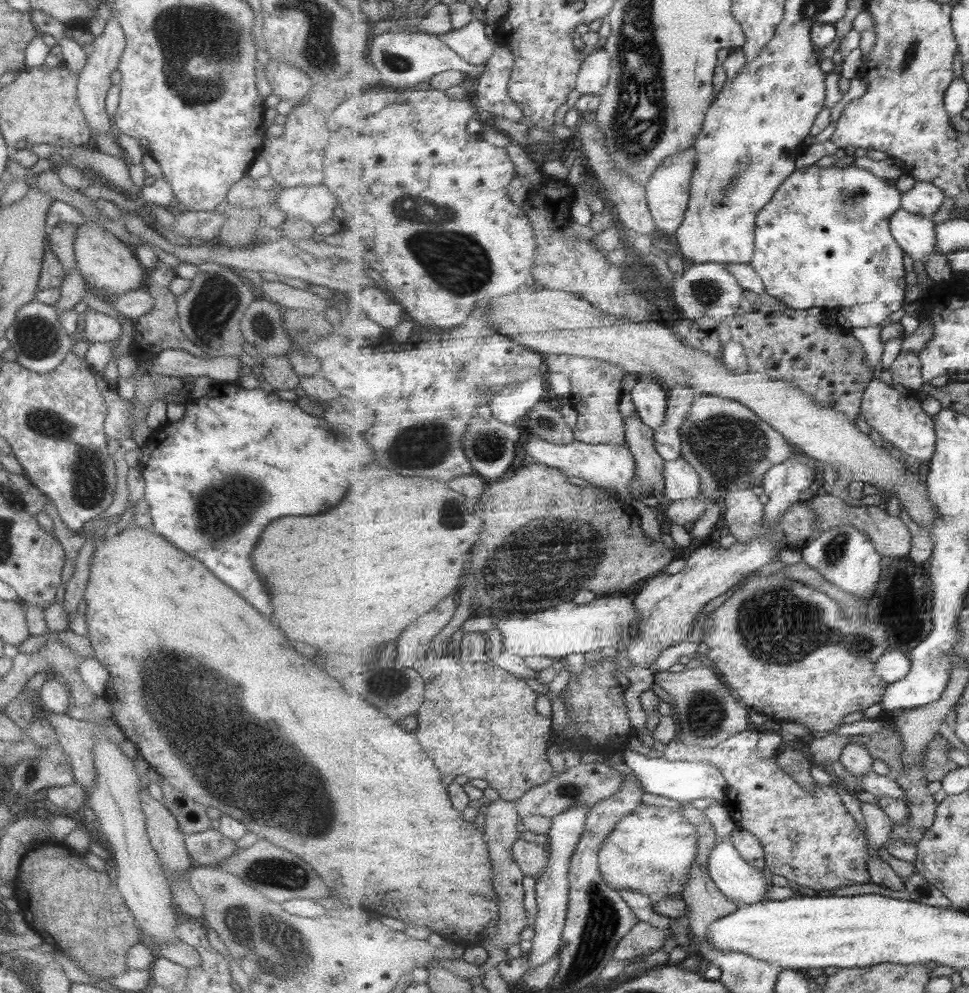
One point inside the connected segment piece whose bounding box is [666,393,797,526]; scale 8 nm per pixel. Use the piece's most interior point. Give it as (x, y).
(733, 448)

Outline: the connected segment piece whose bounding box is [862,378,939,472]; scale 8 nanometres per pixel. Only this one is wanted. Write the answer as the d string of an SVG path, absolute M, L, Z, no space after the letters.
M881 378L872 380L863 402L863 416L875 428L883 439L904 453L914 456L922 462L922 472L930 469L936 454L939 441L939 430L936 429L935 417L924 410L923 400L914 390L900 391Z

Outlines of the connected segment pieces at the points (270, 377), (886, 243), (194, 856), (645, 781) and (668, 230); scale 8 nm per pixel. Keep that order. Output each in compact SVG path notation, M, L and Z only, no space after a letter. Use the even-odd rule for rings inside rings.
M265 356L262 363L264 380L278 390L294 390L300 384L300 375L296 374L292 362L284 357Z
M839 161L828 167L822 167L816 163L809 167L798 169L780 187L778 194L760 214L757 230L757 250L752 262L754 269L765 281L767 292L779 298L788 307L796 310L842 314L848 319L848 324L852 328L868 328L869 326L888 324L888 320L890 320L890 316L894 312L902 310L909 304L906 301L906 296L908 296L908 278L906 278L906 274L910 271L910 259L903 247L896 241L891 230L891 225L893 224L891 219L903 208L903 200L904 193L894 181L879 178L870 170L859 168L848 161Z
M212 828L188 835L185 838L185 846L195 866L215 866L238 850L235 841Z
M627 751L624 755L626 764L634 770L642 782L644 790L662 797L676 800L680 804L694 802L700 798L714 798L719 802L726 799L728 779L714 764L706 762L671 762L666 758L648 758L638 752Z
M692 144L686 152L665 161L656 170L652 180L648 182L647 198L651 212L657 226L666 234L677 235L678 230L686 221L689 205L691 204L692 181L694 180L694 175L696 175L696 167L700 163L698 159L700 159L698 158L698 148L696 148L696 144Z

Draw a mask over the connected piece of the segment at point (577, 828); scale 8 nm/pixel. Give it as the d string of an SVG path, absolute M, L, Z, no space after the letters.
M572 806L568 812L553 818L553 828L549 836L551 838L552 858L548 870L537 879L537 901L538 913L536 915L536 936L532 941L533 947L528 954L530 956L529 972L535 972L538 968L544 967L550 960L559 955L562 946L566 942L564 938L565 928L569 916L569 904L571 900L570 871L572 868L572 857L578 850L578 845L585 836L586 826L590 819L590 811L594 806Z

